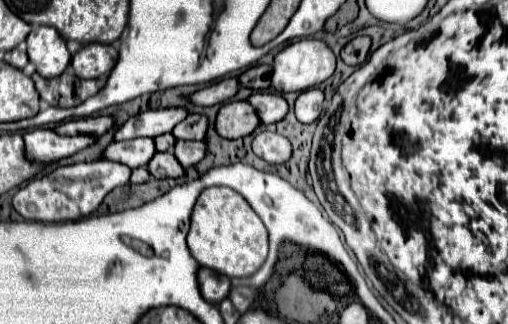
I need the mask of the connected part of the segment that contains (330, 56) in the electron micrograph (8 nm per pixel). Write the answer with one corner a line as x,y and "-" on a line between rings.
303,38
299,42
293,42
285,46
277,56
273,64
273,88
281,94
285,92
303,92
307,88
315,88
321,82
325,82
335,72
335,54
329,50
329,46
323,40

